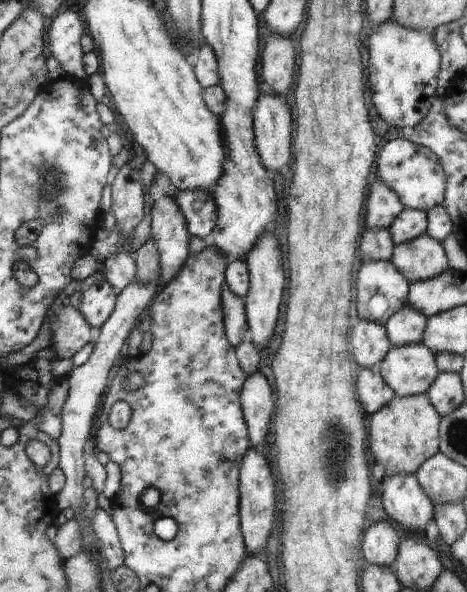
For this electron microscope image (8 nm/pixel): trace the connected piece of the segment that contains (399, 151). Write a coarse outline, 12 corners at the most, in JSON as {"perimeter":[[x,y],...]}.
{"perimeter":[[398,139],[376,158],[377,180],[405,208],[443,204],[446,175],[425,146]]}

